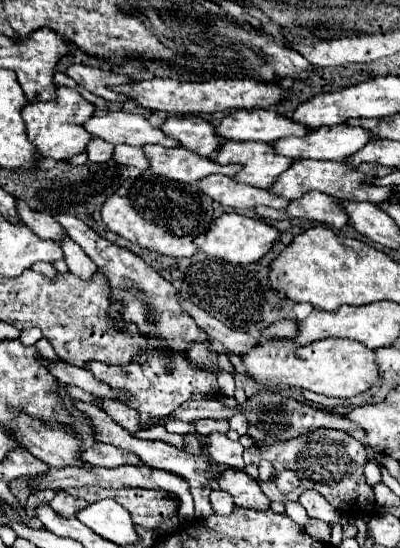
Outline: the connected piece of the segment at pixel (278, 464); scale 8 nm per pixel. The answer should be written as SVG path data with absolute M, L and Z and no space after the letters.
M315 429L309 433L303 433L299 437L287 439L287 441L275 441L271 447L261 447L261 445L251 445L245 449L245 473L251 475L255 481L259 481L259 461L267 459L273 463L275 471L295 471L301 479L301 485L293 489L291 493L281 493L275 483L263 483L259 481L263 493L269 497L269 501L281 501L281 503L291 503L299 501L301 493L307 489L315 489L319 495L323 495L337 511L341 511L345 517L365 517L375 511L375 491L371 485L367 485L363 469L365 463L369 461L365 445L361 445L357 439L347 435L345 431L337 429Z

